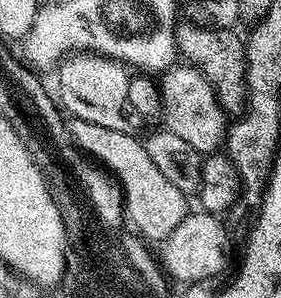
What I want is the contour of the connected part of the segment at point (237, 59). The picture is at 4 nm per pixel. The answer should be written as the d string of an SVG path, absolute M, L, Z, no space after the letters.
M179 23L175 26L175 47L186 64L201 71L209 84L215 87L224 113L242 115L247 110L247 50L244 38L227 29L206 25Z

